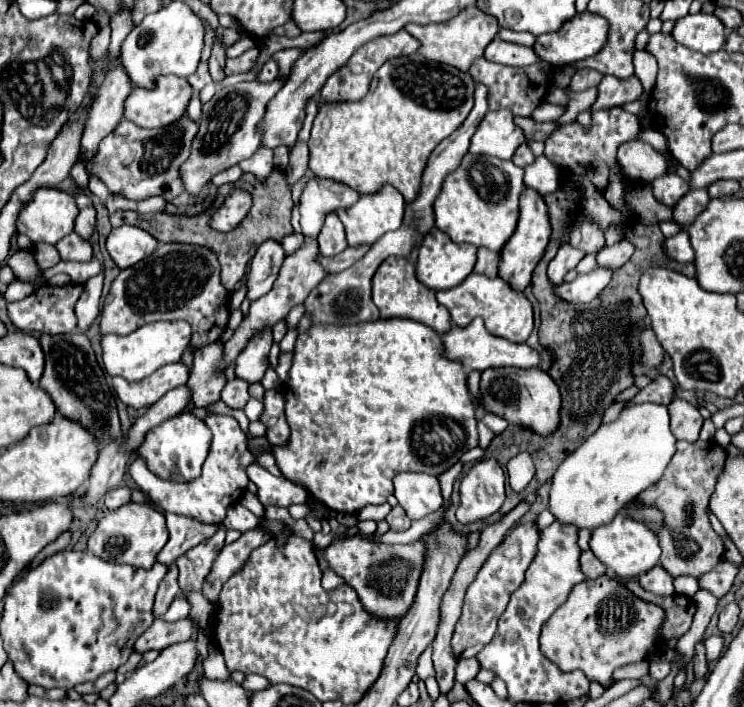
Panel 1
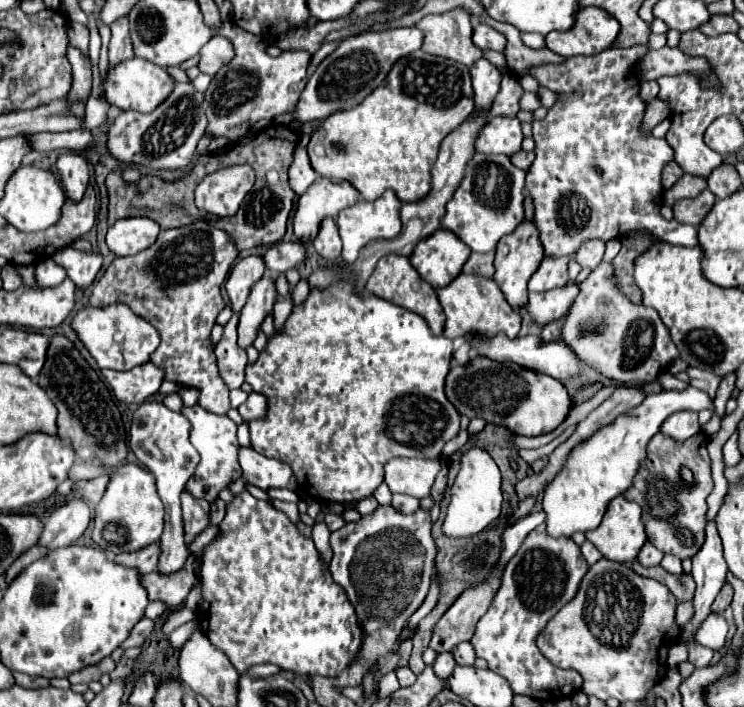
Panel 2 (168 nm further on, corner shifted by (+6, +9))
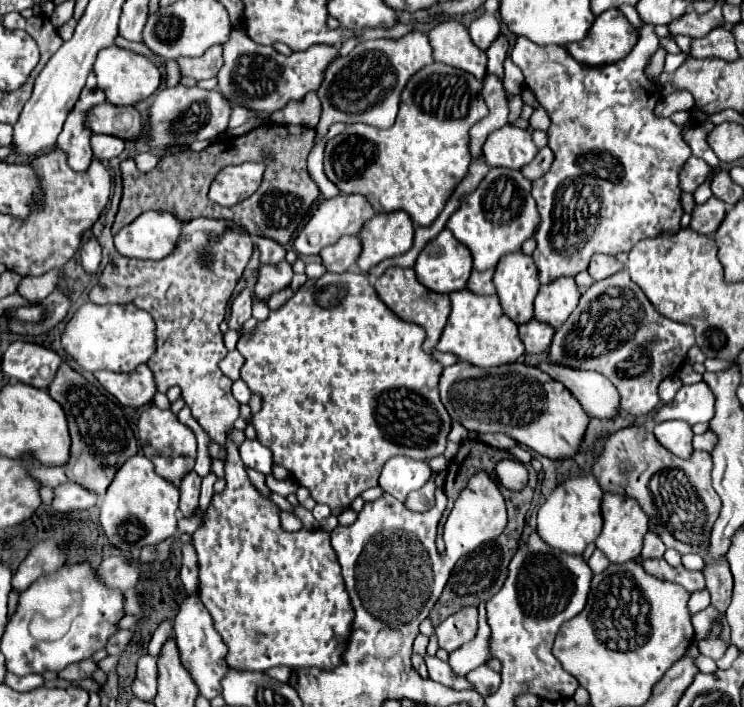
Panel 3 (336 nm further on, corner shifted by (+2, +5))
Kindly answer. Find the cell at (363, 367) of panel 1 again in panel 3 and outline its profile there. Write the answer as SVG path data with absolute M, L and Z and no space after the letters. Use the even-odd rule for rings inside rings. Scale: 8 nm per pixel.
M346 271L342 275L324 273L316 281L308 279L294 293L292 299L288 299L280 309L270 311L268 319L260 321L250 335L246 333L246 335L240 337L238 349L246 359L244 365L242 365L240 377L248 383L248 387L254 393L258 393L262 397L262 409L256 415L252 415L252 425L256 429L258 441L272 451L272 459L274 459L276 465L282 465L284 469L288 469L300 485L310 489L316 503L324 503L330 509L350 507L350 503L362 491L378 485L382 465L394 455L406 455L406 457L412 457L412 459L428 461L428 459L444 453L446 437L450 433L452 419L450 419L448 411L444 409L444 405L440 403L440 397L438 397L438 379L440 379L440 373L442 373L442 365L438 365L432 359L432 355L422 351L422 341L424 341L424 329L414 325L414 323L406 323L406 321L394 317L390 313L390 309L386 309L386 305L380 301L376 289L368 283L368 275L354 273L354 271Z

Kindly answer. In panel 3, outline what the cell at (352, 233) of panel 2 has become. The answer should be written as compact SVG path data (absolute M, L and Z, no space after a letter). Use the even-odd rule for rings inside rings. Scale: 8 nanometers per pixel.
M380 213L374 215L366 229L360 233L362 253L358 257L358 267L362 273L368 273L372 267L384 259L404 255L412 247L414 223L408 213Z

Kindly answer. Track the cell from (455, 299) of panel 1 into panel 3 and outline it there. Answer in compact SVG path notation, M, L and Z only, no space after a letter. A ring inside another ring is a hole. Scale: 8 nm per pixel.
M468 289L454 291L450 295L452 313L444 327L444 333L436 345L438 351L448 351L458 357L458 361L476 367L498 367L514 363L522 353L522 341L518 341L518 325L502 311L496 297L474 297Z

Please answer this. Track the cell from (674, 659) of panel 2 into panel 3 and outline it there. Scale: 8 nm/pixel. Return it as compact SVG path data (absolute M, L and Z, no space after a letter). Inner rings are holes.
M721 639L703 640L697 644L699 653L717 661L726 652L727 646Z

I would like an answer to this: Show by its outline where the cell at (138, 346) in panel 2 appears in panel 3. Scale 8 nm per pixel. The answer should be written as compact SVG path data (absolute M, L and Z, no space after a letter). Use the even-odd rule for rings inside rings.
M88 301L66 323L66 327L62 331L62 347L86 371L104 369L104 371L114 371L114 373L130 373L140 363L146 363L150 359L150 355L154 353L154 321L146 311L142 311L130 303L128 305L116 305L116 303L96 305L96 303Z

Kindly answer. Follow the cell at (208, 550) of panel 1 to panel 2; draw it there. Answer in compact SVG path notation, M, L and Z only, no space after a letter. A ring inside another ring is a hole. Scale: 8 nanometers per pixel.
M182 491L182 519L186 529L186 545L190 545L206 527L210 527L210 503L190 497Z

